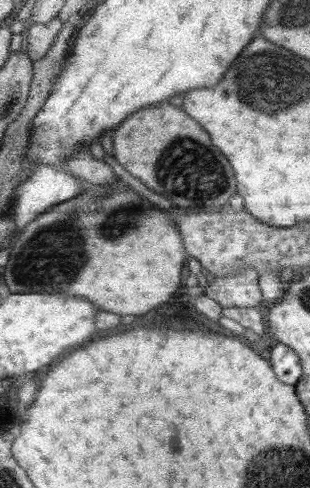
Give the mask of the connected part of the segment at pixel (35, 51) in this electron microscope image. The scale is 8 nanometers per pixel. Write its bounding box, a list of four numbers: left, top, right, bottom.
[24,17,62,62]

